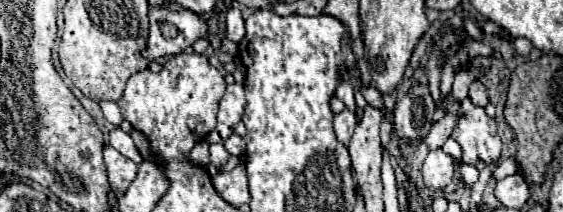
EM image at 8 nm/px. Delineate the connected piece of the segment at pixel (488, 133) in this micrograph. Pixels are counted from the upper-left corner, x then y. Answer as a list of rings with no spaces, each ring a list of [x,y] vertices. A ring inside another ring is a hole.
[[[452,95],[440,97],[438,107],[446,113],[458,115],[458,123],[452,131],[452,139],[462,147],[460,163],[476,165],[482,159],[486,165],[500,159],[502,141],[496,133],[496,121],[486,115],[484,107],[474,105],[470,99],[456,101]]]

